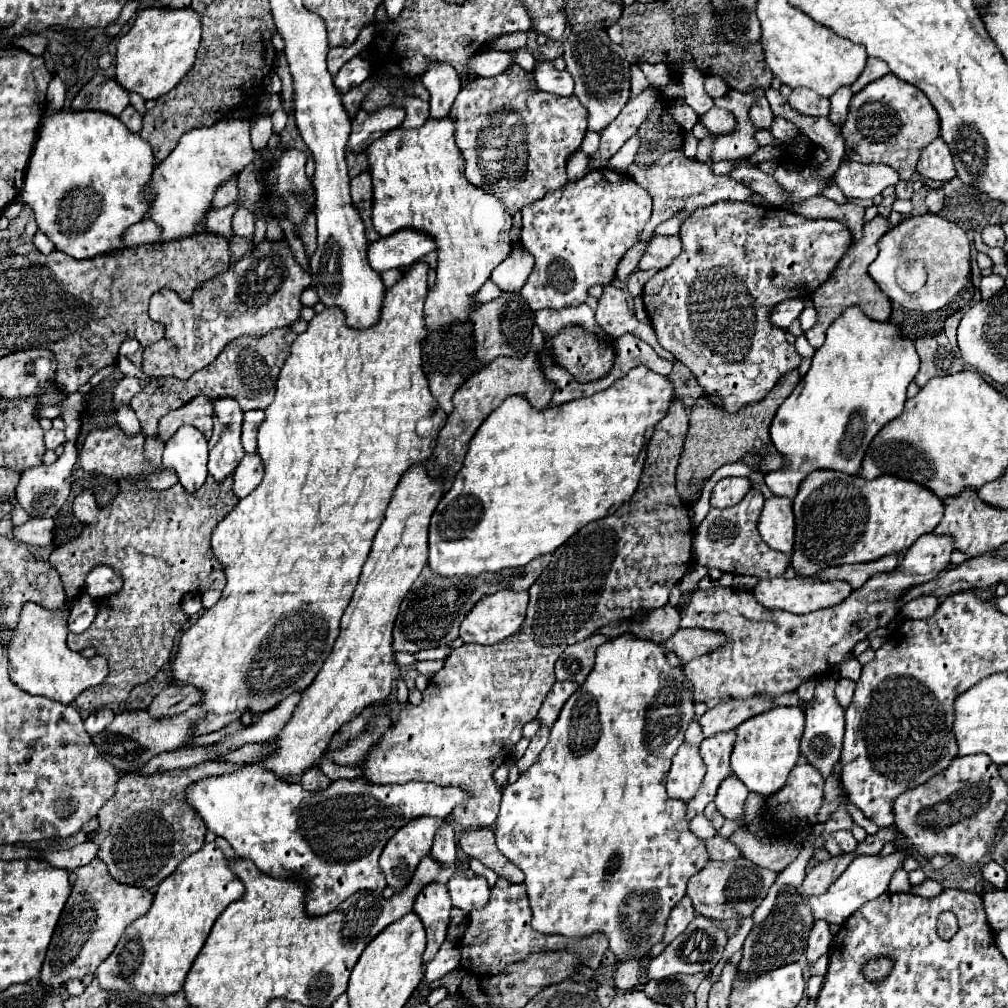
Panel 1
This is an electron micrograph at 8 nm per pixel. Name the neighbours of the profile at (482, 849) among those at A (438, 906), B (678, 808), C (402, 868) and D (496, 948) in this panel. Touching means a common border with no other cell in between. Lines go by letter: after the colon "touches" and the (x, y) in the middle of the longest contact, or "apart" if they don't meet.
A: apart
B: touches (507, 857)
C: apart
D: touches (510, 881)

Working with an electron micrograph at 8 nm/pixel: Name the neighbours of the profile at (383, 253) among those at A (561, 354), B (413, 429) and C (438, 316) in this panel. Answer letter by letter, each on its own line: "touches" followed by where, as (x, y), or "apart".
A: apart
B: touches (411, 263)
C: touches (417, 230)

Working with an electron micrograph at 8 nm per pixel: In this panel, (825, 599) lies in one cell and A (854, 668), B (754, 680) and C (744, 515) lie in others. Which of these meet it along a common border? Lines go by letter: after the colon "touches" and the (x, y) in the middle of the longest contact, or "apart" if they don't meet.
A: apart
B: touches (798, 614)
C: touches (770, 577)

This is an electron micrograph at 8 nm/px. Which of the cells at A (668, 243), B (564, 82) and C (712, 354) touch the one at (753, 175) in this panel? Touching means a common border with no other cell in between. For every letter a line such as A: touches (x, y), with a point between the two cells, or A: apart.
A: apart
B: apart
C: touches (773, 207)

